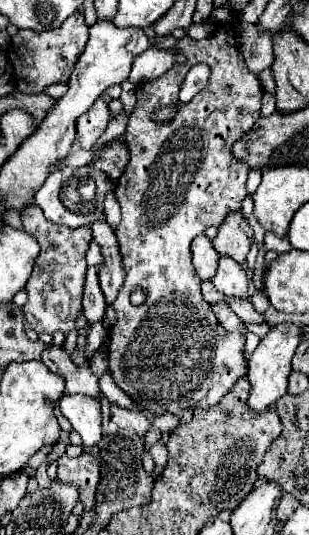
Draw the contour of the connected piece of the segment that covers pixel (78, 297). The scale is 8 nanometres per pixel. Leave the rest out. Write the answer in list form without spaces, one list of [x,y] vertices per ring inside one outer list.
[[[30,203],[22,211],[22,223],[24,223],[24,229],[30,235],[34,235],[40,243],[40,255],[36,259],[36,267],[32,271],[32,277],[26,283],[28,301],[22,307],[24,317],[36,333],[62,331],[68,335],[74,329],[76,317],[82,311],[82,291],[84,291],[86,269],[88,269],[86,251],[92,241],[92,229],[88,225],[70,229],[70,227],[50,223],[44,217],[42,209],[34,203]]]

